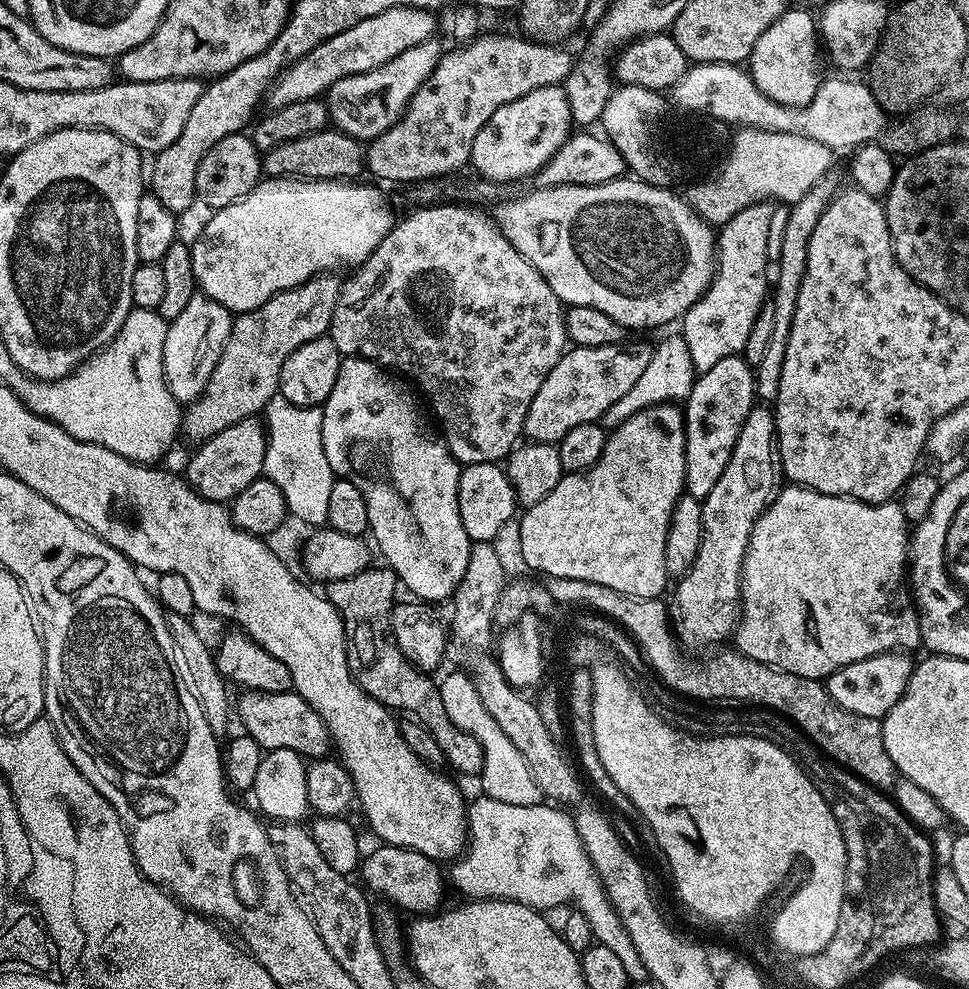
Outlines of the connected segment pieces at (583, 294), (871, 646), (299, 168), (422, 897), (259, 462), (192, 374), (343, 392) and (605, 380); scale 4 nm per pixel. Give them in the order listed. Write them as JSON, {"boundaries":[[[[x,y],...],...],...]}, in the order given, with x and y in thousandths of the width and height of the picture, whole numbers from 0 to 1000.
{"boundaries":[[[[641,180],[630,184],[621,184],[617,188],[585,186],[584,188],[568,188],[567,190],[550,189],[548,193],[543,195],[542,198],[535,199],[534,202],[517,201],[511,207],[511,210],[513,210],[510,221],[512,228],[516,231],[517,237],[526,244],[530,249],[530,253],[535,253],[535,257],[539,257],[539,261],[543,261],[543,265],[547,265],[547,269],[551,269],[551,273],[555,273],[555,277],[559,277],[559,281],[563,281],[568,293],[572,293],[574,300],[583,308],[592,311],[609,309],[613,313],[621,313],[621,317],[634,322],[634,326],[638,326],[646,334],[677,332],[680,328],[691,327],[692,324],[701,325],[706,316],[712,313],[712,309],[731,291],[731,286],[737,278],[736,232],[734,235],[725,223],[727,220],[721,215],[714,213],[708,202],[707,204],[701,202],[693,195],[695,191],[692,189],[680,190],[678,186],[668,186],[665,182]]],[[[825,491],[806,492],[798,502],[796,510],[793,515],[787,518],[782,524],[782,528],[778,528],[778,534],[774,540],[774,546],[770,552],[768,560],[768,567],[764,576],[764,630],[760,632],[757,640],[759,654],[768,663],[778,665],[782,669],[793,671],[796,675],[806,675],[809,679],[815,681],[824,681],[828,686],[836,686],[837,688],[849,689],[857,681],[861,681],[869,673],[877,673],[877,669],[890,669],[899,663],[905,663],[911,659],[923,659],[926,657],[938,657],[937,655],[949,655],[951,648],[949,646],[949,622],[945,620],[945,612],[941,606],[938,587],[935,585],[935,575],[937,573],[937,551],[939,549],[939,530],[934,526],[933,518],[929,515],[928,509],[917,508],[915,510],[896,510],[893,506],[882,506],[876,502],[858,502],[857,499],[848,499],[841,497],[839,493],[827,493]]],[[[340,127],[331,133],[316,135],[316,140],[303,140],[303,144],[291,144],[291,148],[283,148],[279,153],[271,155],[270,174],[273,179],[299,178],[312,182],[357,182],[366,183],[367,178],[378,170],[378,150],[373,143],[367,142],[361,135],[349,133]]],[[[393,852],[388,856],[392,857],[386,858],[381,866],[379,862],[369,878],[369,885],[376,889],[375,897],[381,903],[393,902],[398,909],[406,910],[424,924],[445,924],[459,913],[458,894],[454,891],[455,875],[451,871],[406,853]]],[[[259,421],[241,431],[233,431],[233,435],[221,439],[203,452],[206,454],[194,465],[192,484],[209,506],[238,508],[258,491],[258,487],[269,484],[276,449],[277,438],[265,422]]],[[[203,297],[196,301],[188,317],[174,327],[167,350],[169,385],[175,398],[187,410],[197,408],[213,394],[221,370],[225,370],[225,362],[229,362],[229,354],[239,337],[240,323],[240,316],[233,309],[221,305],[216,299]]],[[[357,360],[354,361],[351,365],[351,369],[349,370],[349,386],[345,386],[345,394],[341,394],[341,402],[336,402],[336,406],[332,411],[332,451],[335,452],[336,464],[343,472],[343,476],[346,477],[346,480],[353,485],[360,485],[361,487],[365,487],[365,491],[369,491],[369,495],[374,495],[374,504],[378,504],[378,520],[380,521],[380,538],[382,542],[385,542],[388,545],[388,550],[392,553],[392,558],[396,561],[395,569],[399,571],[399,573],[404,574],[406,578],[409,580],[410,587],[415,592],[418,590],[419,594],[422,595],[423,598],[426,599],[428,606],[433,609],[446,609],[442,607],[458,607],[467,602],[471,598],[471,594],[477,588],[477,580],[481,580],[481,572],[485,566],[485,560],[487,559],[487,551],[489,547],[485,545],[485,543],[481,540],[481,536],[477,532],[477,524],[473,520],[473,483],[475,482],[475,475],[477,470],[473,468],[469,464],[469,462],[464,459],[464,455],[462,454],[461,449],[458,448],[457,444],[448,436],[446,438],[446,433],[442,430],[443,422],[429,414],[429,404],[425,401],[426,393],[422,391],[420,387],[412,388],[411,385],[408,384],[410,381],[406,379],[404,375],[397,374],[392,371],[392,369],[387,368],[386,366],[382,366],[381,364],[375,364],[374,362],[369,362],[368,360]]],[[[641,346],[630,350],[587,351],[578,365],[563,378],[563,386],[555,390],[555,398],[547,406],[540,440],[554,449],[574,449],[592,431],[616,428],[638,402],[643,402],[658,386],[663,374],[671,366],[672,351]]]]}

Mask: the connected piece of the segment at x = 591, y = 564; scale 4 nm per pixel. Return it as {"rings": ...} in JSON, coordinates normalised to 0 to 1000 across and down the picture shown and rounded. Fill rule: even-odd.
{"rings":[[[697,407],[692,408],[676,408],[671,411],[667,415],[663,415],[658,419],[654,419],[650,423],[646,423],[646,427],[635,430],[626,438],[623,446],[623,454],[621,459],[617,463],[617,467],[613,467],[613,471],[609,471],[604,477],[587,477],[581,481],[576,487],[576,491],[572,491],[572,495],[568,495],[568,499],[563,499],[563,504],[559,504],[559,508],[551,508],[551,512],[540,515],[539,521],[536,523],[537,526],[537,562],[541,565],[541,570],[545,574],[550,574],[553,578],[558,578],[561,582],[571,582],[575,588],[581,588],[583,586],[600,586],[606,590],[616,590],[622,595],[628,595],[630,597],[638,597],[638,601],[646,601],[647,603],[653,603],[654,605],[663,605],[664,607],[675,607],[684,604],[686,601],[685,594],[691,590],[691,583],[687,576],[687,536],[690,535],[691,520],[696,516],[696,512],[699,507],[702,506],[704,498],[707,496],[706,491],[706,476],[708,475],[708,459],[706,458],[706,419],[705,416]]]}

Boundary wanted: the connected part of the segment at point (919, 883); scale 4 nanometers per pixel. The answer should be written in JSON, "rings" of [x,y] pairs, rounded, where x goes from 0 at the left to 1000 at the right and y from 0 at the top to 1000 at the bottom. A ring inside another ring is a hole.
{"rings":[[[854,767],[850,777],[842,777],[842,772],[837,772],[832,780],[848,807],[852,807],[858,815],[861,827],[869,839],[869,847],[873,851],[873,908],[869,912],[865,940],[861,940],[861,948],[857,948],[857,952],[861,952],[861,957],[879,957],[879,969],[885,961],[890,975],[897,981],[903,980],[904,974],[911,967],[918,966],[924,959],[949,959],[953,954],[962,953],[965,956],[971,949],[970,934],[972,935],[964,908],[968,871],[962,862],[961,851],[954,846],[957,844],[917,806],[915,809],[911,800],[892,792],[879,782],[872,781],[866,772]]]}

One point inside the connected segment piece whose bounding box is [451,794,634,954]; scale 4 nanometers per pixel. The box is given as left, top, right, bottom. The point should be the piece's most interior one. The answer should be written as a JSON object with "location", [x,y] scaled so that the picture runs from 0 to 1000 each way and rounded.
{"location":[549,863]}

